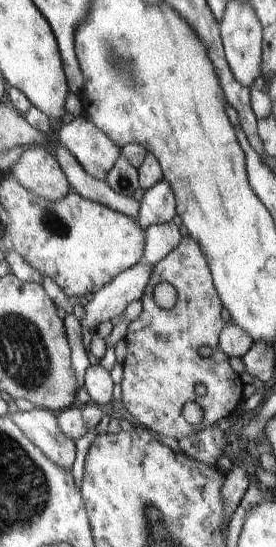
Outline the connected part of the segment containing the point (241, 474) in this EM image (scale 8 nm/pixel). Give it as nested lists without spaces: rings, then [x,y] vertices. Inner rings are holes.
[[[233,464],[233,467],[225,476],[223,487],[221,487],[221,497],[223,497],[225,509],[225,523],[228,524],[230,522],[235,509],[239,507],[245,491],[249,487],[251,478],[244,465],[239,466],[236,464]]]

